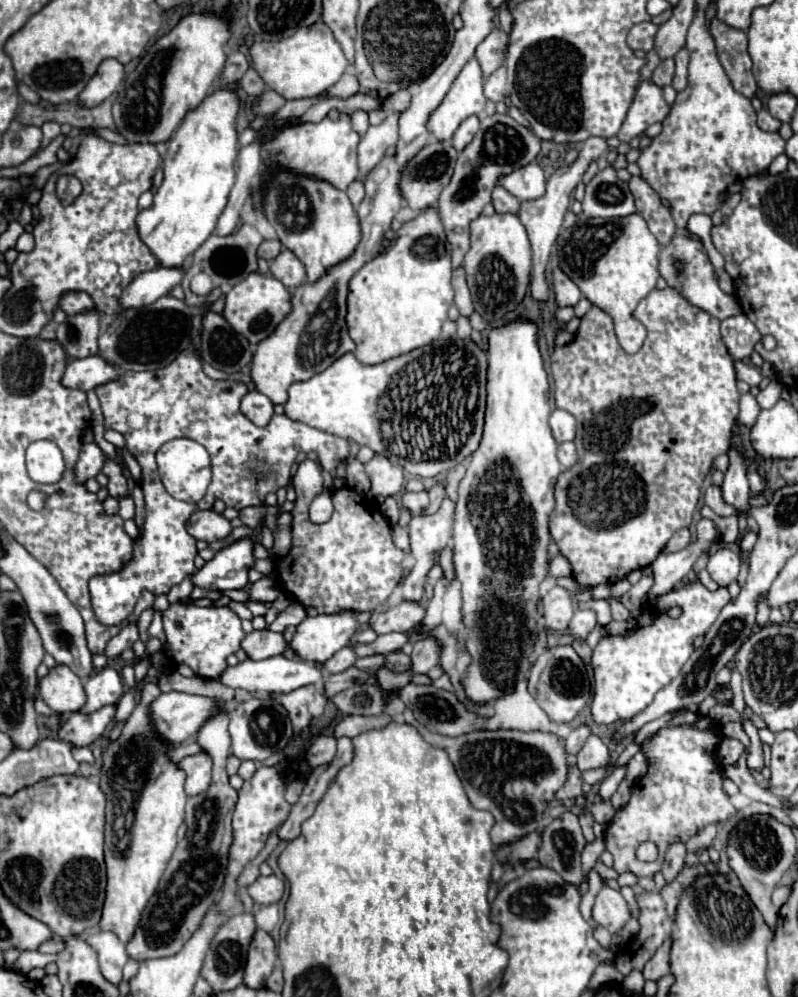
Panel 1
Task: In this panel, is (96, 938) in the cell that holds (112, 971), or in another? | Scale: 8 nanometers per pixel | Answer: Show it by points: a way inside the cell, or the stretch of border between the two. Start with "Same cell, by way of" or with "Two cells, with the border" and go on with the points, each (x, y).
Same cell, by way of (107, 966), (103, 957)

